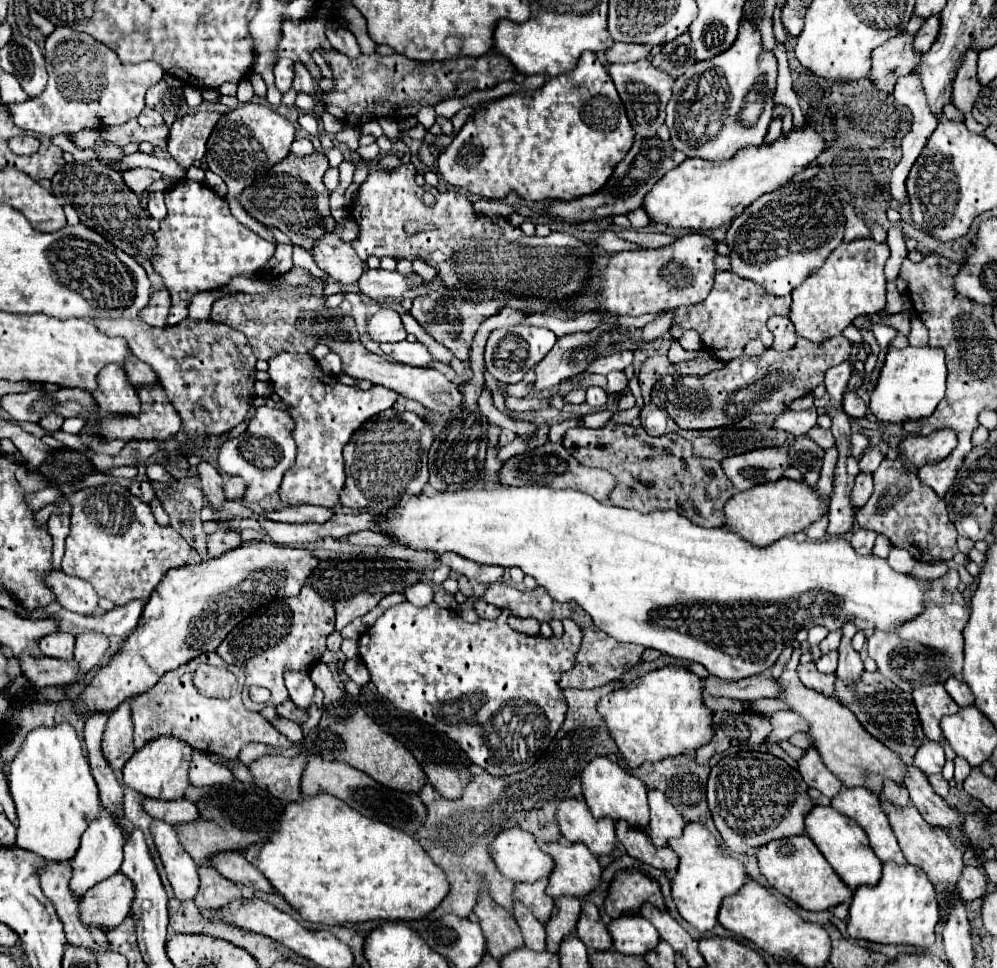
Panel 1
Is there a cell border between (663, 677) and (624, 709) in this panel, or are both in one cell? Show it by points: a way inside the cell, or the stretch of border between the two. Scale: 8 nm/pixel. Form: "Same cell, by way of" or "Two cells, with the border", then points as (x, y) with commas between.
Same cell, by way of (661, 698)

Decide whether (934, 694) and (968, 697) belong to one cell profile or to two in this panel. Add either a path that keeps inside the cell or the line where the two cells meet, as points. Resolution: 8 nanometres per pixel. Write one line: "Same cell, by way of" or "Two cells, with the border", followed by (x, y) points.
Two cells, with the border (944, 685), (945, 689), (948, 691), (948, 694), (950, 694), (950, 696), (956, 701), (956, 704), (958, 704), (958, 706), (961, 707)

